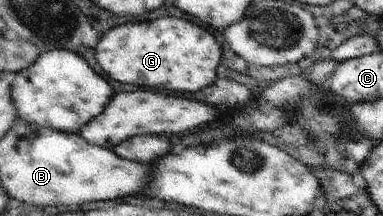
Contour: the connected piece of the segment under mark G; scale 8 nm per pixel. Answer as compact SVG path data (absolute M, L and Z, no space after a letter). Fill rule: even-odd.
M160 17L110 28L94 49L102 74L120 83L140 87L170 85L174 91L196 93L217 80L216 67L222 61L222 46L204 27L178 17Z

